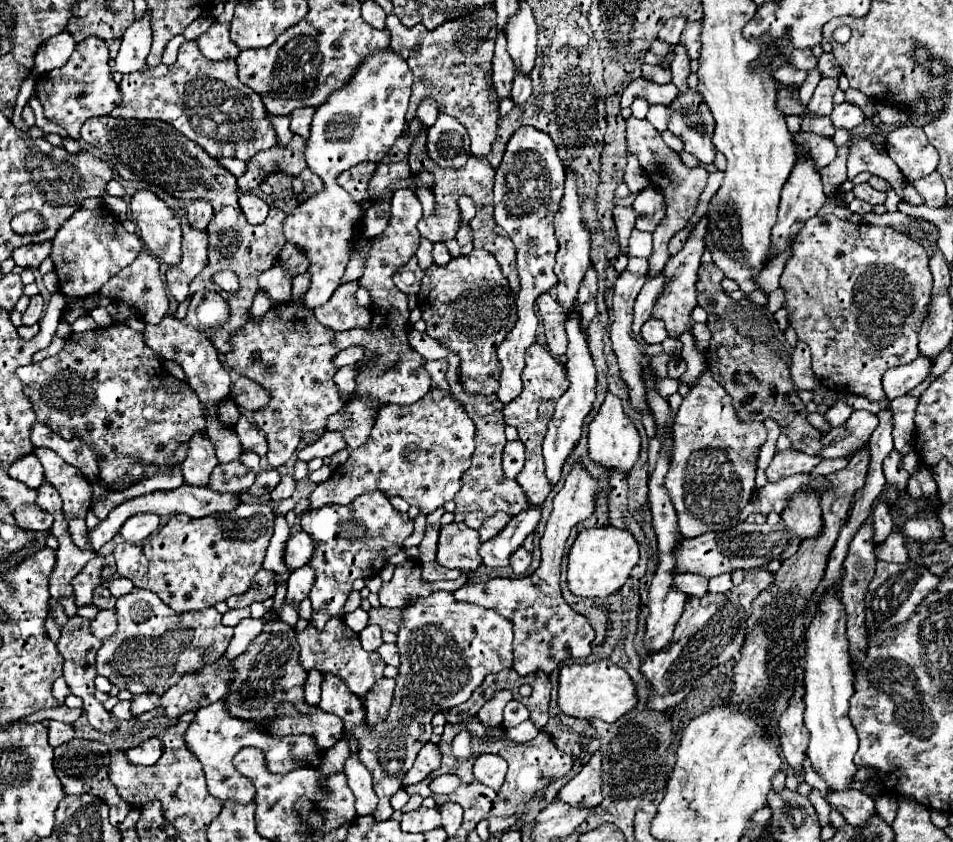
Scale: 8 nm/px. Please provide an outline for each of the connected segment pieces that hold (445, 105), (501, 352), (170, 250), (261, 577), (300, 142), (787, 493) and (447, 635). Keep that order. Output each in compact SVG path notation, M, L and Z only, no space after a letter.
M493 6L469 12L455 22L443 22L435 30L425 30L423 26L405 28L395 14L387 16L385 26L391 32L391 50L395 50L413 72L413 94L407 122L415 118L415 110L423 98L433 98L439 112L457 118L467 128L473 156L487 156L499 122L499 100L495 98L495 90L491 90L491 58L497 38Z
M521 126L507 144L507 152L495 174L495 190L493 190L495 220L515 244L517 270L521 282L521 290L515 300L518 310L517 322L497 348L497 356L503 366L499 376L501 386L497 396L503 404L515 400L523 388L521 372L525 368L525 348L536 341L539 324L539 319L533 310L537 296L549 292L555 286L553 264L559 246L553 230L553 216L559 210L559 202L563 198L563 182L565 182L565 172L551 138L547 138L547 134L543 134L541 130Z
M139 190L129 206L131 220L139 226L149 254L167 266L177 266L181 260L181 222L175 212L149 190Z
M259 570L255 574L255 582L247 590L247 594L241 594L239 598L229 598L227 604L229 608L245 608L251 606L253 602L263 602L275 594L275 582L273 582L273 572Z
M293 136L293 140L285 146L275 146L273 148L275 168L287 176L297 176L303 168L307 168L303 150L305 150L305 140L299 136Z
M797 474L797 476L783 478L777 484L767 484L759 492L759 500L741 510L741 520L745 520L751 512L763 512L763 514L769 514L773 510L781 512L785 508L785 504L789 502L791 494L795 494L795 490L799 490L801 484L811 484L811 476L809 474Z
M431 592L429 596L419 596L419 598L411 598L409 604L403 610L403 618L399 624L399 632L397 632L397 648L401 652L401 666L399 666L399 676L395 678L395 698L393 698L393 706L389 708L387 718L377 724L377 726L369 726L365 722L365 712L361 706L359 696L355 696L339 676L335 674L323 674L323 682L321 682L321 702L319 708L325 712L333 712L339 718L343 718L345 724L345 736L341 738L339 744L335 744L331 750L327 750L327 754L323 754L321 764L319 764L319 782L323 784L331 774L335 772L343 772L345 760L351 754L349 750L349 742L347 738L353 736L359 742L359 760L363 762L363 766L371 772L373 776L373 788L379 796L379 804L377 808L371 812L373 818L391 818L393 808L389 806L391 796L401 788L401 780L405 778L405 774L409 772L409 768L413 766L417 752L429 742L431 738L431 718L437 712L447 712L451 706L463 704L471 698L473 690L477 686L481 686L481 682L485 680L487 674L497 674L505 668L511 668L513 662L513 650L511 650L511 642L513 642L513 626L507 618L503 618L501 614L497 614L495 610L487 610L475 604L461 604L453 598L451 592Z

